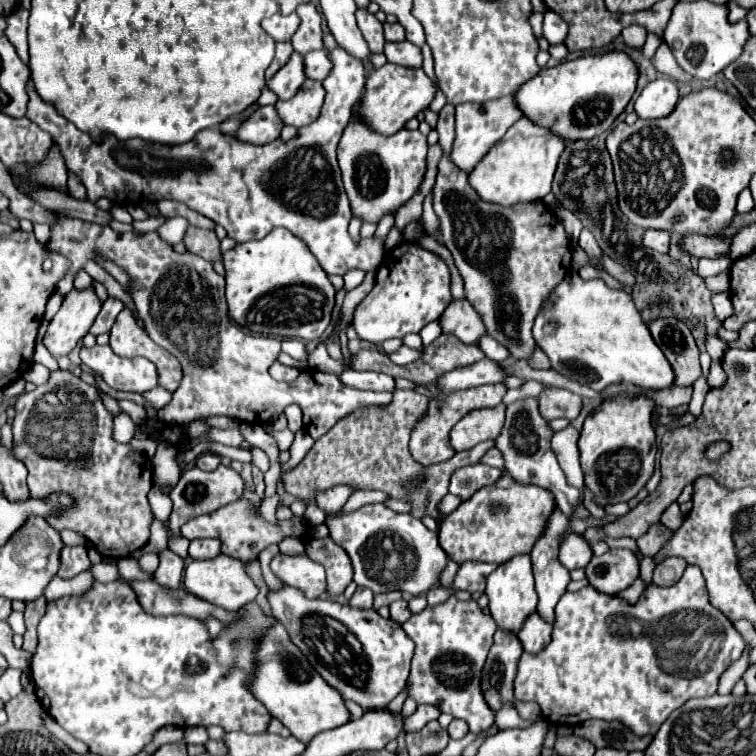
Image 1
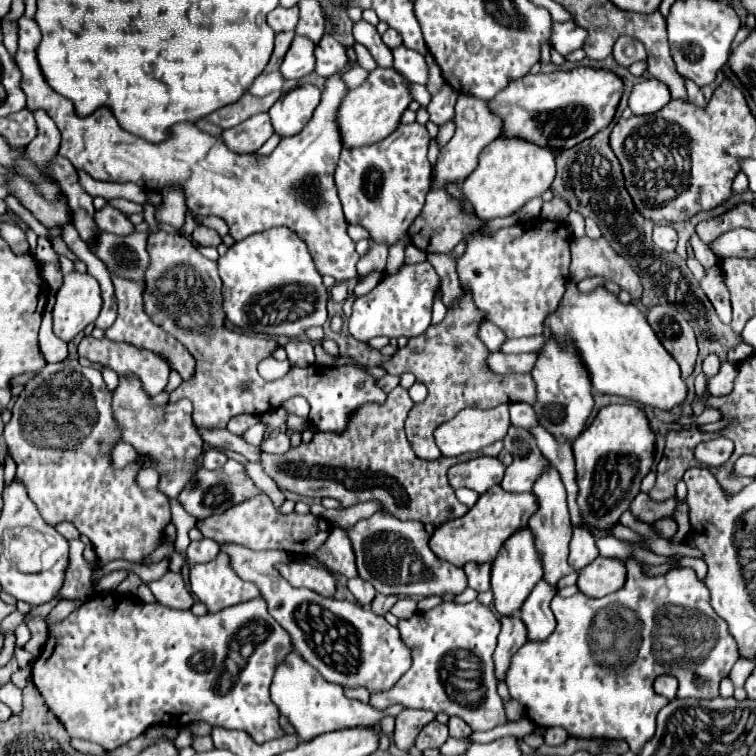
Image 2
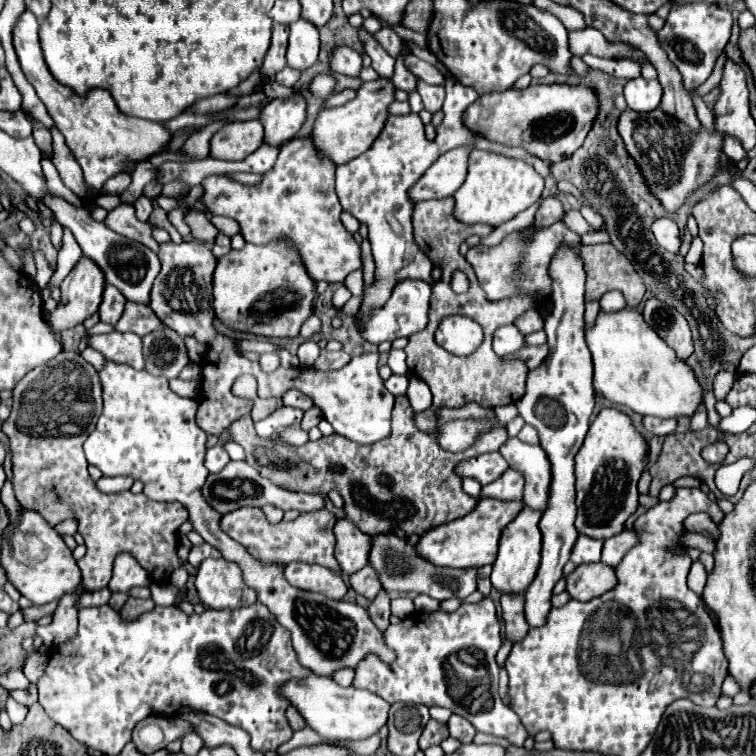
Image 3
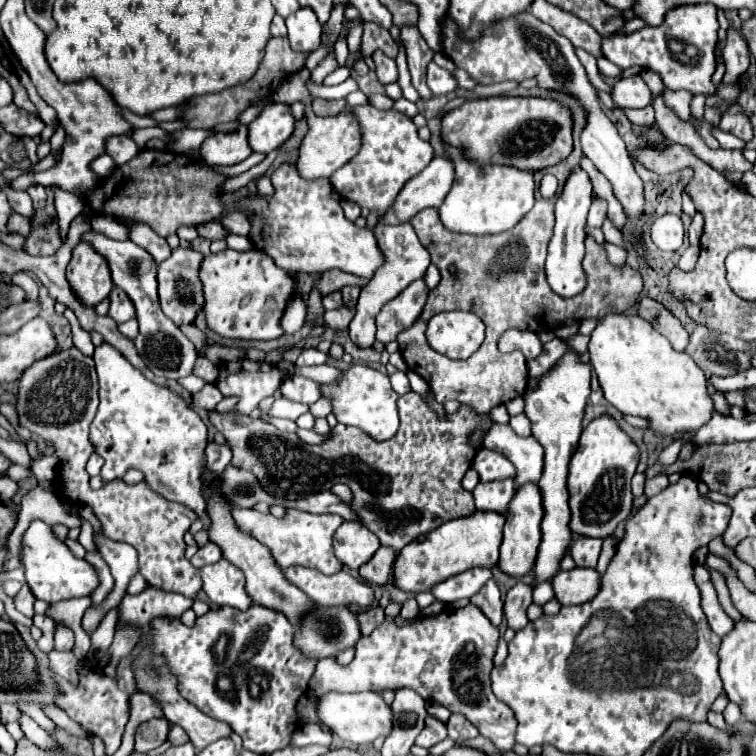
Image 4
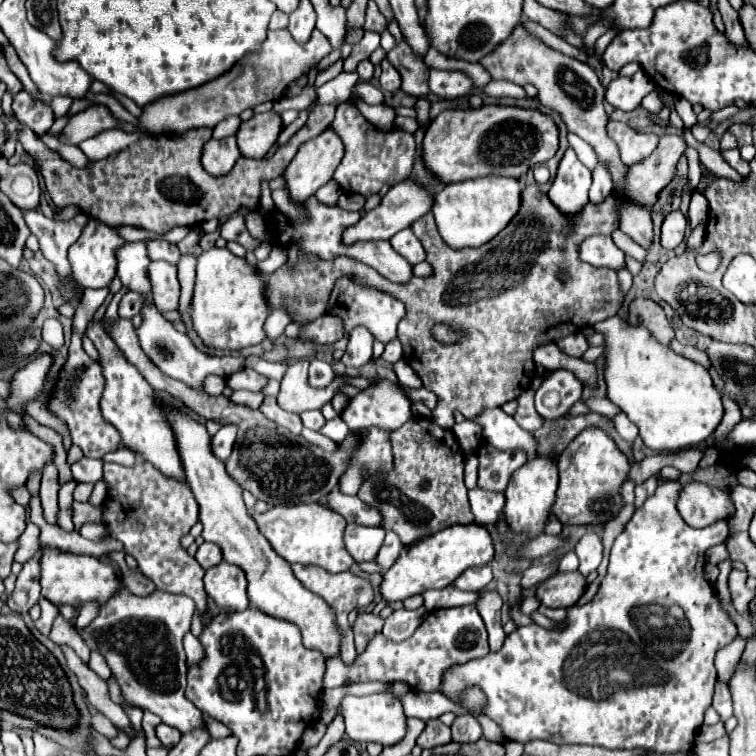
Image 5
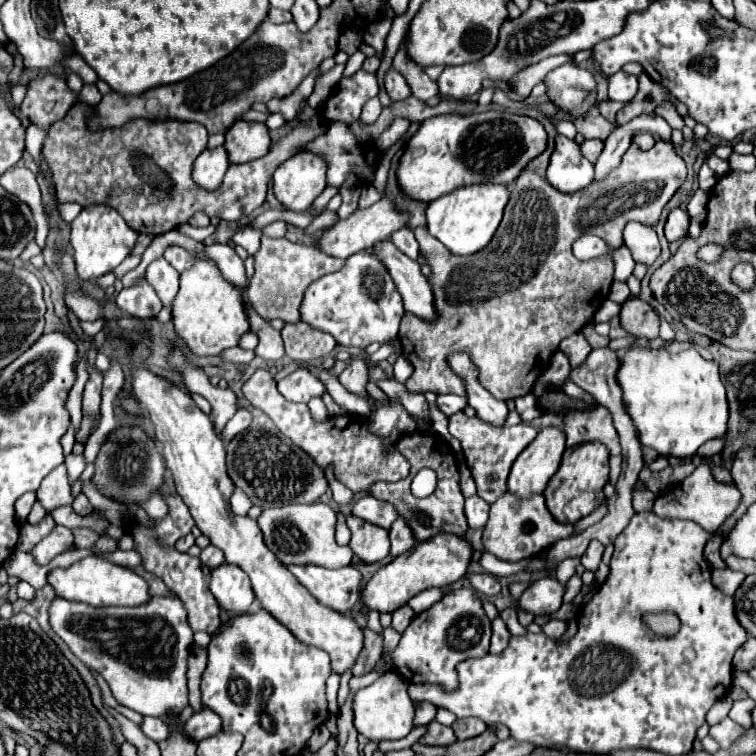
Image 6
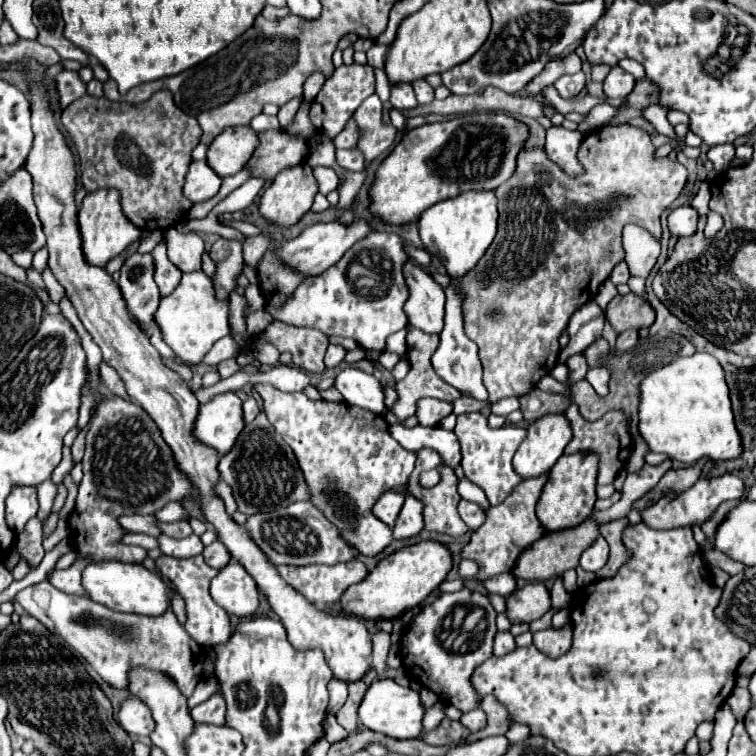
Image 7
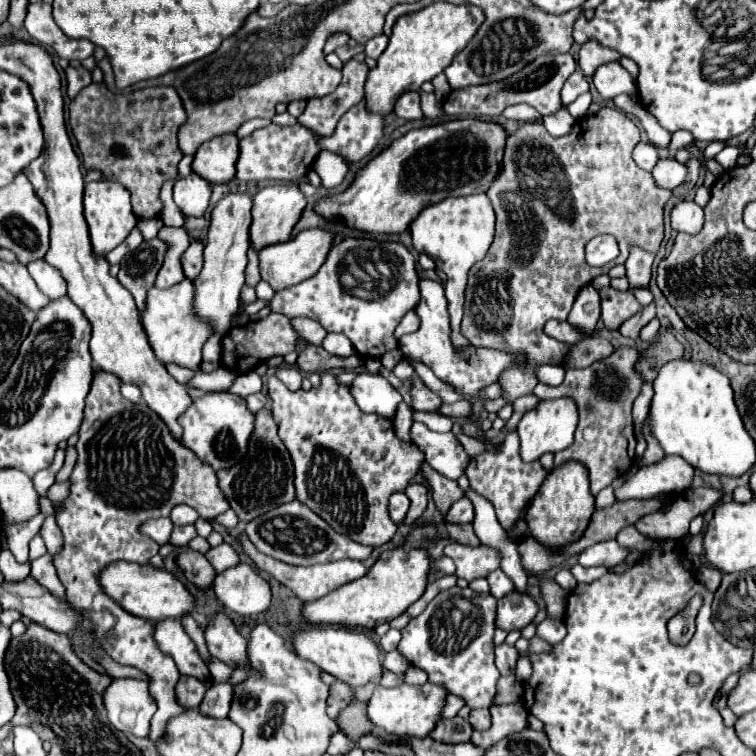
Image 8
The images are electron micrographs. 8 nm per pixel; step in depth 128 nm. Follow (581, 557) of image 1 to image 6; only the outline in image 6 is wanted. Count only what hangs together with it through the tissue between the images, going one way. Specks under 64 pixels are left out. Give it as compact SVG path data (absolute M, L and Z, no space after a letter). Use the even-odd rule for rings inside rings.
M592 540L592 544L588 544L584 556L580 558L582 566L584 566L586 570L596 572L596 570L598 570L598 564L602 562L602 552L604 552L604 544L600 544L598 540ZM574 575L565 584L564 603L571 603L572 600L580 593L583 586L580 576Z

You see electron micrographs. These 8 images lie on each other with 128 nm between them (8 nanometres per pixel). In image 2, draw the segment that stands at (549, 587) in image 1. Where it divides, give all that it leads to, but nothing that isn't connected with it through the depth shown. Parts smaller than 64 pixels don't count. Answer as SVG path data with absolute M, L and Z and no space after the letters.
M552 464L548 468L544 468L544 472L536 478L536 482L532 486L532 494L536 496L538 510L530 516L528 526L532 528L532 532L536 536L536 548L540 548L540 552L542 552L544 580L548 580L550 584L556 586L556 582L562 576L572 574L574 568L566 562L568 542L572 536L572 524L570 524L570 514L568 514L568 504L566 504L566 490L564 490L564 484L562 484L558 470Z

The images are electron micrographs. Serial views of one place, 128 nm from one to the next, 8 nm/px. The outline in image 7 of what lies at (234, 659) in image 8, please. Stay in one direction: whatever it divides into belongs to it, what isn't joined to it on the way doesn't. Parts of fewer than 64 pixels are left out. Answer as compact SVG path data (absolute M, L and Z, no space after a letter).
M160 556L156 560L156 568L170 580L176 584L178 592L182 594L184 602L186 602L186 632L200 644L200 646L218 646L218 644L226 644L232 636L232 626L230 626L230 618L226 614L226 610L222 606L218 606L212 596L210 596L210 580L218 574L218 570L210 568L204 562L204 556L192 556L192 558L174 558L174 556Z

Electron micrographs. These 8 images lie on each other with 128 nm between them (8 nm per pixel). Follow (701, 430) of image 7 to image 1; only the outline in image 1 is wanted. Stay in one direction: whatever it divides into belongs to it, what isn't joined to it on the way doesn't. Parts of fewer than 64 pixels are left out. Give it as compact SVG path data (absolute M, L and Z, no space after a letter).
M566 276L552 292L548 304L544 304L544 312L540 312L536 318L534 338L550 358L550 364L556 372L578 380L580 384L588 384L592 390L602 392L610 384L632 384L650 390L666 390L674 386L674 370L664 352L654 342L646 322L632 304L630 294L624 290L612 290L598 278L582 280L580 276Z

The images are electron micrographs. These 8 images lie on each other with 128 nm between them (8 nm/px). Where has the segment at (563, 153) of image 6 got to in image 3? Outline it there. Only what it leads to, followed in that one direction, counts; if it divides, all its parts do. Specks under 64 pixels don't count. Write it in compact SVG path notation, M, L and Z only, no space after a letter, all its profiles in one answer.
M582 242L560 246L552 256L548 274L552 278L552 304L554 310L544 318L544 332L548 334L550 354L540 368L528 372L526 392L516 402L520 416L526 424L534 426L540 436L540 446L548 454L552 464L552 482L548 504L540 520L542 532L542 562L534 582L524 592L524 612L530 626L544 624L550 612L550 596L554 584L564 576L562 568L570 560L570 552L576 544L578 532L574 528L576 504L574 504L574 456L582 446L582 440L590 426L590 414L594 410L592 388L592 358L584 342L584 284L586 272L580 258Z

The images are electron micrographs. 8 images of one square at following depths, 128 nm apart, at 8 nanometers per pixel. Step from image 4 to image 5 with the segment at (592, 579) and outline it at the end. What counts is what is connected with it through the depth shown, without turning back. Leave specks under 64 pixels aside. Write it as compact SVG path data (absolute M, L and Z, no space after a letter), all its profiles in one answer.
M558 572L556 576L550 576L540 586L536 586L536 598L540 600L542 606L548 608L570 608L582 596L584 586L586 580L578 572L572 574Z

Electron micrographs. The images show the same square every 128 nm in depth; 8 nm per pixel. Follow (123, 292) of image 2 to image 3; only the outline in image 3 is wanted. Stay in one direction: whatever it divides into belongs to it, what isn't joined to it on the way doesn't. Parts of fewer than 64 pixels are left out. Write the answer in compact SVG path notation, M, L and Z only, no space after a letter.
M130 300L126 302L126 310L122 318L116 324L116 330L120 332L134 332L138 336L144 336L160 326L160 320L152 312L152 308L144 304L132 304Z

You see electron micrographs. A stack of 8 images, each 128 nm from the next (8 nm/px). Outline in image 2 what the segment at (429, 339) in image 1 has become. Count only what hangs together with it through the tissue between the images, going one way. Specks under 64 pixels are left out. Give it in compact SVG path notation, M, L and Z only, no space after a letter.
M438 290L432 306L431 324L434 325L439 324L443 320L446 314L447 309L441 299L442 299L442 293L440 290Z

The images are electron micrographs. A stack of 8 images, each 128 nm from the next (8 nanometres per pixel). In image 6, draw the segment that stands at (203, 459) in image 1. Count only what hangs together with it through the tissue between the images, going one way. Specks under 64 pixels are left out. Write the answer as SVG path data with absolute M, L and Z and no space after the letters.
M238 408L238 412L234 414L234 418L232 418L232 420L228 422L228 426L224 428L222 440L230 442L232 436L236 436L236 434L242 432L242 430L246 430L246 428L250 426L250 422L252 422L252 414L250 414L248 410L244 410L244 408Z

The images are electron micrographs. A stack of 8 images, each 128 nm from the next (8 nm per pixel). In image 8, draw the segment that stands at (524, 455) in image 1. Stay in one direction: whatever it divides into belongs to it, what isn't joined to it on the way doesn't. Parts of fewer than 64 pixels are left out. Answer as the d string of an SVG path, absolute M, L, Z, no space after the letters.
M464 496L460 498L444 516L444 524L460 524L460 522L472 522L474 518L474 508L472 502Z

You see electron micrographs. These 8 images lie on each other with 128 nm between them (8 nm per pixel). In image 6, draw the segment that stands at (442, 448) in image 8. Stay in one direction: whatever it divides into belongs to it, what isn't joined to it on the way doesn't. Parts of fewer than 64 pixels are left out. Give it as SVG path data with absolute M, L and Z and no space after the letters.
M432 469L419 470L411 483L411 492L418 498L425 498L434 492L437 486L437 475Z

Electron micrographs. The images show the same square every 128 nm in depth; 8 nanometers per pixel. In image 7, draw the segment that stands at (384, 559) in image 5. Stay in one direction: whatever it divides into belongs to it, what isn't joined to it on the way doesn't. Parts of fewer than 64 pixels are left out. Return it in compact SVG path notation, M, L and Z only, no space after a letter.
M406 496L404 508L396 520L394 526L394 538L408 538L418 534L424 528L424 516L422 516L424 504L416 496Z

